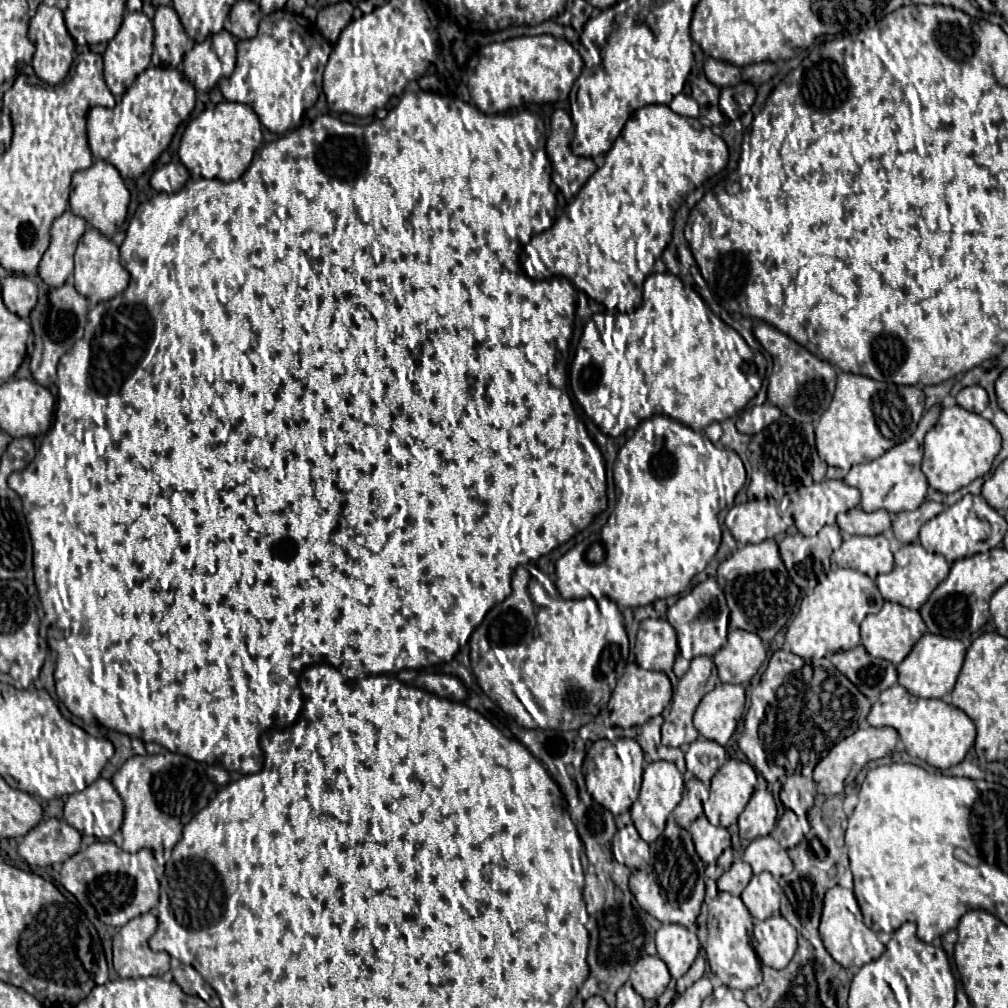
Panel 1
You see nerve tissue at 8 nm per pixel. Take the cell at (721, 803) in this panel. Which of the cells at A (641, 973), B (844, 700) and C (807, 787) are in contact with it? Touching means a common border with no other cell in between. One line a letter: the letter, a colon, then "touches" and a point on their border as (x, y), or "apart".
A: apart
B: touches (754, 768)
C: apart

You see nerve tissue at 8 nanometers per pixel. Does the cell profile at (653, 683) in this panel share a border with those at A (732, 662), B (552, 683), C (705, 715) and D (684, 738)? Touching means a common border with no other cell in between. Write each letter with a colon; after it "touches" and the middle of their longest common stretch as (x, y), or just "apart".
A: apart
B: touches (613, 691)
C: apart
D: touches (670, 702)

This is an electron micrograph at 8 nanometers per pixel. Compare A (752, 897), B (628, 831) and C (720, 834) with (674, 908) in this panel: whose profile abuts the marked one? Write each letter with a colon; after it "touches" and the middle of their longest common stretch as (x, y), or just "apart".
A: apart
B: touches (647, 863)
C: touches (694, 847)

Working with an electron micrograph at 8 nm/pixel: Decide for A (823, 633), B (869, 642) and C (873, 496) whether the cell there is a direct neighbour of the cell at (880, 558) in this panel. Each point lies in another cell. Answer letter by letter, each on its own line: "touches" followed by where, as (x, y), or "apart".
A: touches (857, 570)
B: apart
C: apart

